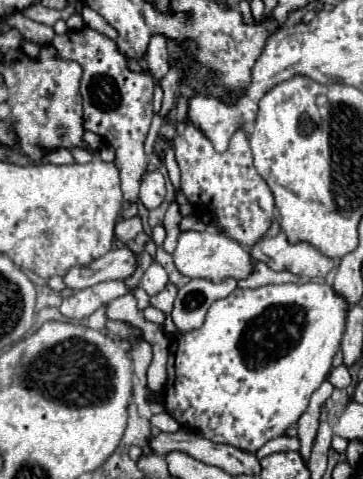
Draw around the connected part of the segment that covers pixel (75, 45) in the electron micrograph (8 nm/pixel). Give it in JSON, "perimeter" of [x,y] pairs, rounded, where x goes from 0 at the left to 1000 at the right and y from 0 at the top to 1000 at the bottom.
{"perimeter":[[[234,54],[234,63],[196,63],[185,71],[152,75],[140,92],[157,100],[168,121],[223,134],[223,200],[234,225],[229,263],[234,271],[284,284],[317,309],[317,342],[333,359],[339,409],[361,426],[377,422],[388,367],[405,355],[405,322],[394,317],[394,296],[421,246],[421,159],[355,146],[350,117],[328,109],[317,84],[273,71],[245,54]]]}

